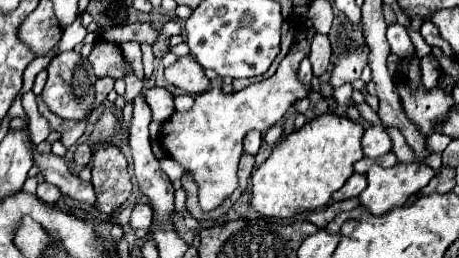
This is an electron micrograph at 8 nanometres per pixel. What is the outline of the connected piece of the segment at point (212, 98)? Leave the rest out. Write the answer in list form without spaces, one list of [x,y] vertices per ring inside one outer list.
[[[307,19],[295,29],[293,49],[279,63],[277,73],[261,83],[253,83],[237,93],[223,93],[221,87],[213,87],[195,97],[195,105],[185,113],[173,113],[161,127],[159,143],[171,159],[183,165],[183,169],[193,171],[193,177],[199,185],[199,205],[203,211],[219,207],[239,185],[237,181],[237,163],[243,151],[243,137],[257,129],[265,133],[273,127],[287,109],[307,97],[311,85],[305,85],[297,79],[299,63],[309,55],[309,45],[315,35],[313,23]]]

